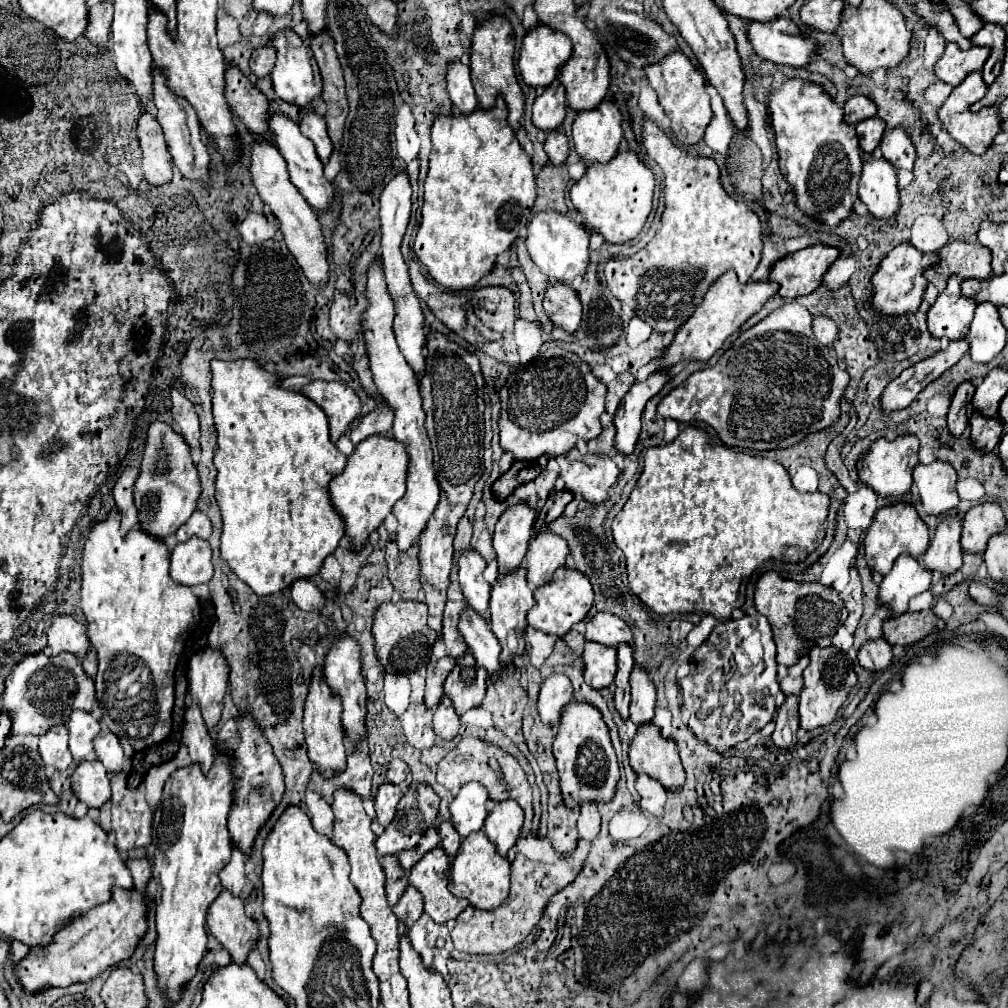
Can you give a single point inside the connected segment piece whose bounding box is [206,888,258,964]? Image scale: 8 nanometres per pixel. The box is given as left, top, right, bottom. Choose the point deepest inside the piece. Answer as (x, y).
(226, 920)

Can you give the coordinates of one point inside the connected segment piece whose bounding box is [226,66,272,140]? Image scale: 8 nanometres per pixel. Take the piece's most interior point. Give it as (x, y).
(251, 106)

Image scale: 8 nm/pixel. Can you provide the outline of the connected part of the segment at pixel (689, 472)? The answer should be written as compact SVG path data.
M688 426L678 434L678 438L674 442L654 446L654 448L646 450L646 454L644 454L644 472L642 472L636 488L632 490L628 502L616 514L616 518L612 520L612 534L614 534L616 546L626 556L628 584L630 584L632 592L644 604L648 604L656 614L702 612L702 614L712 614L718 620L726 620L726 618L732 616L734 610L738 610L744 604L746 580L758 568L758 564L762 564L768 558L778 558L778 560L784 560L784 562L800 562L800 560L806 560L806 556L822 544L822 540L826 536L824 522L826 522L826 516L828 516L828 506L830 506L828 494L822 494L822 492L800 494L800 492L796 492L796 488L790 482L790 476L788 476L786 468L780 462L770 460L770 458L756 458L756 456L750 456L746 452L736 452L736 450L726 448L722 444L712 446L712 444L708 444L706 430L698 430L694 426Z

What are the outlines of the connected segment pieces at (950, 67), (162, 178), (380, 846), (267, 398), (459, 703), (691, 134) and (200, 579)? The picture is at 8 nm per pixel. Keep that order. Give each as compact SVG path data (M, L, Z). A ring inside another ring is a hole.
M948 44L944 56L934 66L934 74L952 86L958 86L970 72L982 70L988 56L990 48L986 46L972 46L970 50L960 50L956 44Z
M144 112L140 116L138 136L142 148L142 170L148 184L162 186L172 182L172 156L164 140L162 126L150 112Z
M410 784L398 802L396 818L376 840L378 854L386 856L414 848L422 834L434 824L438 816L438 802L440 796L428 784Z
M212 360L212 412L218 430L216 502L224 522L220 558L258 596L282 592L294 580L318 574L324 558L338 548L344 536L344 520L330 502L328 484L344 470L346 456L330 442L324 412L304 394L284 390L276 382L276 374L262 370L252 360Z
M466 652L462 658L458 658L458 664L448 674L444 684L444 692L450 696L460 716L470 708L478 708L486 694L488 672L474 662L474 656Z
M674 52L664 62L648 66L644 72L650 80L650 86L658 94L660 106L664 108L666 116L670 118L670 128L676 134L678 142L682 142L686 146L702 142L706 126L712 120L712 108L710 108L710 96L704 90L706 82L704 82L704 76L700 74L700 70L696 70L696 66L682 52Z
M188 540L170 554L170 576L182 586L206 584L212 578L212 550L206 540Z

